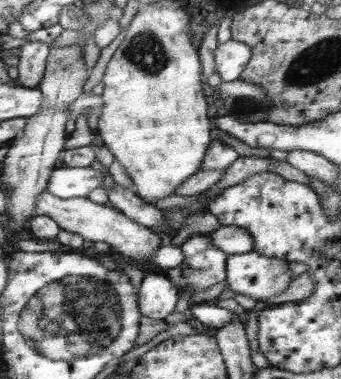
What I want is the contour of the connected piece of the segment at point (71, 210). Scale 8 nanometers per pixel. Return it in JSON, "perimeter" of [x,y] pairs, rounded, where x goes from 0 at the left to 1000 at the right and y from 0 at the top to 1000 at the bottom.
{"perimeter":[[[141,504],[126,507],[111,520],[100,567],[150,573],[179,604],[226,615],[252,636],[305,636],[323,646],[328,665],[343,665],[364,686],[372,683],[381,694],[402,694],[405,704],[416,707],[446,689],[449,668],[487,633],[437,599],[408,591],[390,575],[370,573],[370,565],[352,554],[331,551],[328,544],[284,541],[246,520],[182,528],[141,509]]]}

